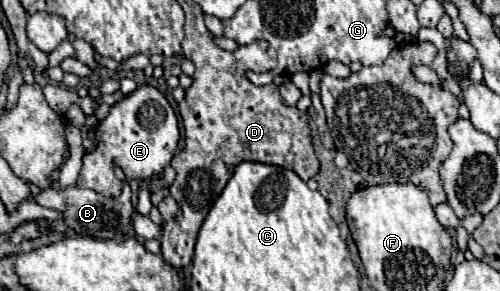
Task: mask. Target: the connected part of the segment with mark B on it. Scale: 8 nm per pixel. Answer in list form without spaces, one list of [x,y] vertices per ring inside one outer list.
[[[129,185],[123,187],[119,197],[105,197],[93,189],[81,189],[81,187],[69,187],[65,191],[57,191],[51,187],[49,191],[41,191],[39,195],[33,195],[35,201],[41,207],[55,209],[63,215],[63,221],[69,229],[73,229],[81,237],[93,237],[93,239],[113,239],[113,241],[125,241],[131,235],[133,229],[133,203],[131,203],[131,189]]]

